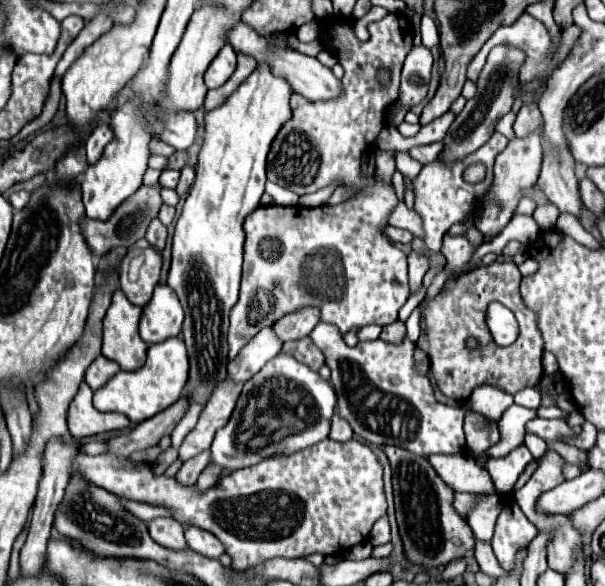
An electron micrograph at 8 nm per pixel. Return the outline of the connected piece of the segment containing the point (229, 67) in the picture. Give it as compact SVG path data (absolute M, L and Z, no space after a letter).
M227 43L227 45L219 51L219 55L211 61L209 69L205 71L205 85L207 85L209 89L221 87L221 85L233 75L235 65L237 65L235 55L237 55L237 53L235 53L233 47Z

